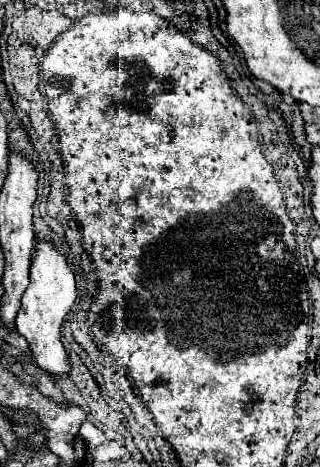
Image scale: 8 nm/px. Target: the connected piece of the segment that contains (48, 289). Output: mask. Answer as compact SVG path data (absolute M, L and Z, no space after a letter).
M36 239L30 263L30 285L22 295L22 307L16 315L16 331L28 341L38 367L50 375L68 375L68 355L60 341L60 327L66 313L72 309L74 299L74 273L68 269L66 257L56 251L56 245L50 239Z

